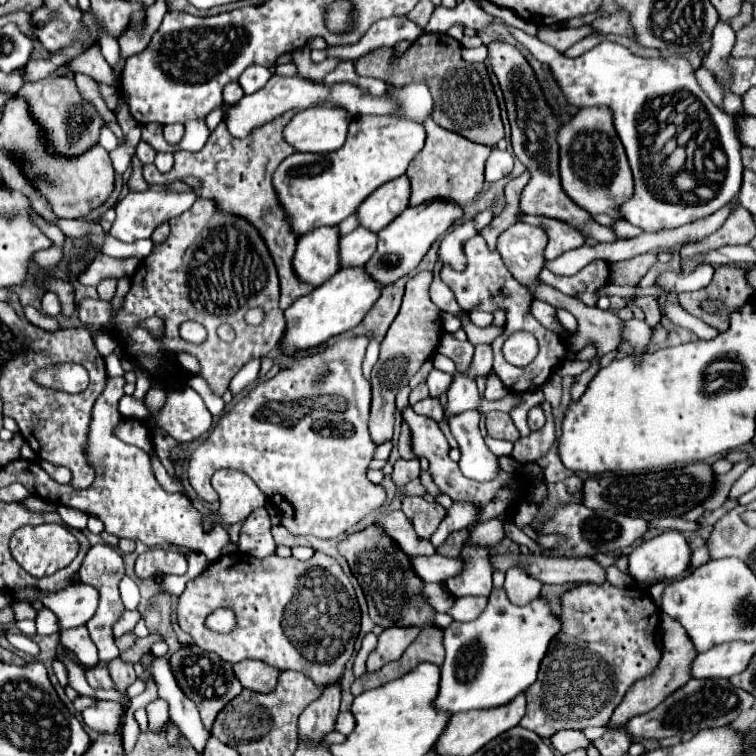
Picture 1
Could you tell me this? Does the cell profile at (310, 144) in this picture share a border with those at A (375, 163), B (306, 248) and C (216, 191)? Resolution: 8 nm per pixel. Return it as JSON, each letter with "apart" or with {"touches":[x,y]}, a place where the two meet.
{"A":{"touches":[333,150]},"B":"apart","C":{"touches":[285,138]}}

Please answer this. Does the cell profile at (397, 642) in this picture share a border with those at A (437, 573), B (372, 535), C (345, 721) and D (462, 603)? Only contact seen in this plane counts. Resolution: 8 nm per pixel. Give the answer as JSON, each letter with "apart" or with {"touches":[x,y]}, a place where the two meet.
{"A":"apart","B":{"touches":[402,626]},"C":"apart","D":"apart"}

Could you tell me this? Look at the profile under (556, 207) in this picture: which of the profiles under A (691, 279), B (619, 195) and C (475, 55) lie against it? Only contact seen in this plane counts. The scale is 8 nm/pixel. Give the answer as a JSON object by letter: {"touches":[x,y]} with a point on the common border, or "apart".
{"A":"apart","B":{"touches":[559,174]},"C":{"touches":[487,53]}}

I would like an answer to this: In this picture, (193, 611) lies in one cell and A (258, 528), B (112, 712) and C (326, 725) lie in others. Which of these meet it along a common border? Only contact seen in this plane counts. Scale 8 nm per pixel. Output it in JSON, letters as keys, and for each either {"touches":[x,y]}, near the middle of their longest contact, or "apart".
{"A":{"touches":[255,556]},"B":"apart","C":{"touches":[331,685]}}

